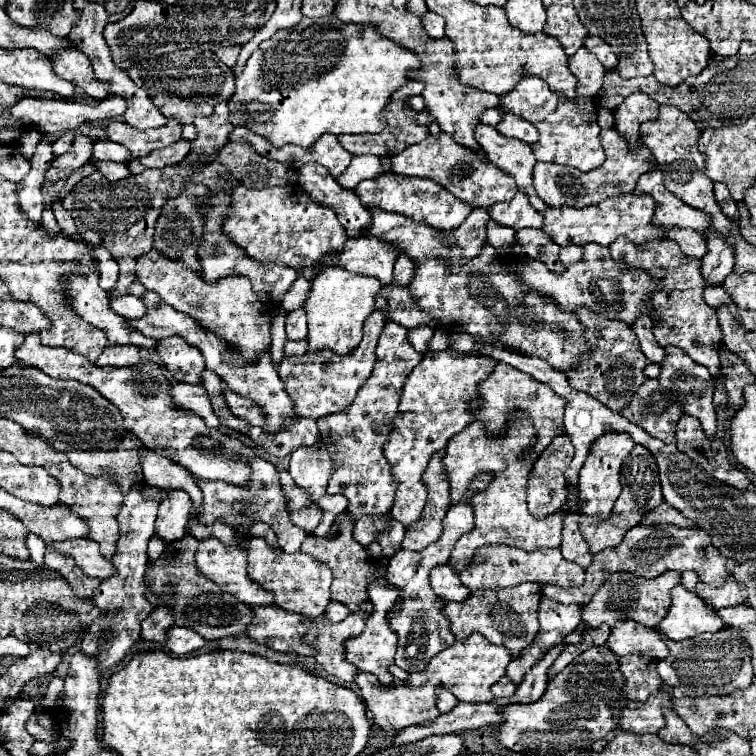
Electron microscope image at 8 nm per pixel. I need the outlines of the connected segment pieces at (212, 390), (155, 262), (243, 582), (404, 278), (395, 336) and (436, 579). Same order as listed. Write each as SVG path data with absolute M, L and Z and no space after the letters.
M203 370L203 382L207 384L207 392L209 392L209 396L217 396L217 394L221 394L221 390L223 390L223 380L215 374L215 372L211 372L211 370Z
M155 248L137 258L135 274L147 290L157 292L169 306L191 314L201 326L213 330L215 334L221 334L231 346L243 352L243 358L247 362L255 360L259 352L271 346L271 312L267 310L267 306L263 306L259 296L255 296L251 282L245 276L229 276L217 282L205 282L201 274L187 268L181 260L171 260Z
M201 540L199 548L197 548L197 554L195 554L195 562L197 562L201 574L211 578L215 584L219 584L219 588L223 592L229 592L235 598L239 598L239 602L247 602L249 606L269 606L269 604L273 604L275 594L261 588L247 574L247 550L245 548L223 546L217 540Z
M399 256L393 268L393 284L395 286L407 286L413 274L413 266L411 266L411 258L403 258Z
M387 322L376 347L375 368L359 388L353 404L343 412L327 414L317 420L321 440L327 442L331 458L339 462L335 474L331 476L327 492L339 492L349 500L349 506L343 514L351 520L359 520L361 516L387 514L393 506L399 482L391 472L391 464L383 454L383 446L387 444L393 420L399 414L403 384L421 358L423 356L407 342L407 328Z
M447 564L435 566L435 570L429 572L429 580L431 580L431 588L433 592L443 600L443 602L463 602L469 596L467 586L463 586L459 582L459 576L455 572L449 570Z

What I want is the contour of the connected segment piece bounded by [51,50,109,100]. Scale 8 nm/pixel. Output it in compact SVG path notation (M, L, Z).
M67 50L67 54L55 54L51 62L55 66L55 74L79 86L87 96L103 100L109 94L109 86L95 78L91 62L81 50Z

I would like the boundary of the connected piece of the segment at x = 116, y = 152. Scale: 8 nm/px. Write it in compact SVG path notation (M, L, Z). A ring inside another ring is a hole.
M99 140L95 142L93 146L93 158L95 160L113 160L113 162L131 162L131 152L117 144L117 142L111 142L111 140Z

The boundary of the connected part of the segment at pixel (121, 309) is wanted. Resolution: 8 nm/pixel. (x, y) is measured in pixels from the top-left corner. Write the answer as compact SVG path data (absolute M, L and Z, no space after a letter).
M125 294L121 298L113 298L111 300L111 308L117 312L117 314L123 314L125 318L143 318L145 314L145 304L141 298L133 296L133 294Z

